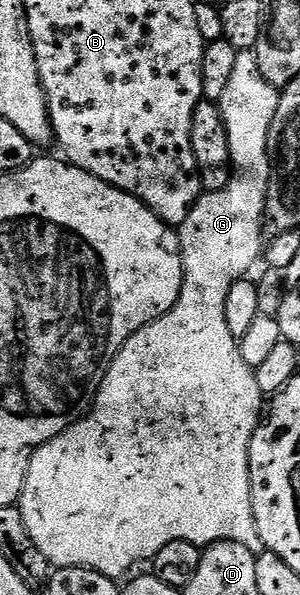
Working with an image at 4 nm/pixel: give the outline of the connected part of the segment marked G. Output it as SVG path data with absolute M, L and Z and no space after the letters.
M238 52L235 67L231 71L231 79L219 102L221 114L227 127L227 139L231 143L233 177L227 183L227 187L223 187L219 191L214 193L202 192L201 197L194 203L192 211L187 215L187 219L179 226L181 262L185 272L181 297L175 303L175 307L171 307L171 311L167 311L167 315L155 319L147 327L143 327L138 333L131 335L131 339L127 339L125 346L118 351L113 362L109 364L103 383L97 388L97 395L93 398L88 412L80 419L74 420L73 424L68 429L64 429L55 439L39 446L33 452L33 458L29 460L19 508L23 515L23 523L27 523L27 531L31 534L31 539L35 539L35 547L39 547L39 551L43 551L50 566L59 569L87 567L108 577L121 579L126 576L124 573L128 569L135 568L140 561L152 562L153 556L159 551L163 551L163 547L167 547L167 543L175 543L176 541L186 541L202 547L213 545L216 541L235 541L243 543L252 553L260 555L266 552L263 539L259 539L259 527L255 527L255 511L251 503L253 488L249 478L249 448L257 426L261 424L263 394L257 382L256 372L250 365L243 363L239 338L231 335L230 329L227 328L227 295L231 292L234 283L242 280L248 274L245 272L256 261L259 261L263 253L261 225L263 229L266 224L265 200L269 198L270 174L267 139L269 138L269 128L275 119L275 111L279 107L280 98L281 94L278 89L271 83L267 83L267 79L263 79L263 75L259 73L256 52Z

